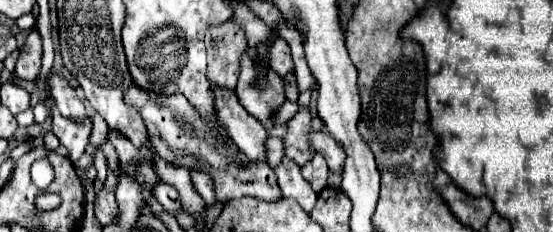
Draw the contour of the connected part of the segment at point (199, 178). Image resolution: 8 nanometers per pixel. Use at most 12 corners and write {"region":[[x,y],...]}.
{"region":[[192,171],[192,185],[206,205],[214,205],[212,179]]}

